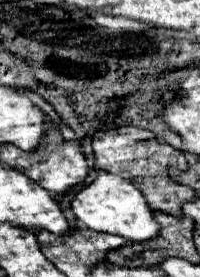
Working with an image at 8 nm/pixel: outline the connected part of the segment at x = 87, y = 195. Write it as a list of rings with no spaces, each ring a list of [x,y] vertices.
[[[101,172],[93,184],[77,192],[75,200],[71,202],[71,210],[87,228],[95,232],[123,236],[129,242],[153,240],[155,236],[159,236],[159,230],[161,230],[147,198],[129,180],[109,172]]]

